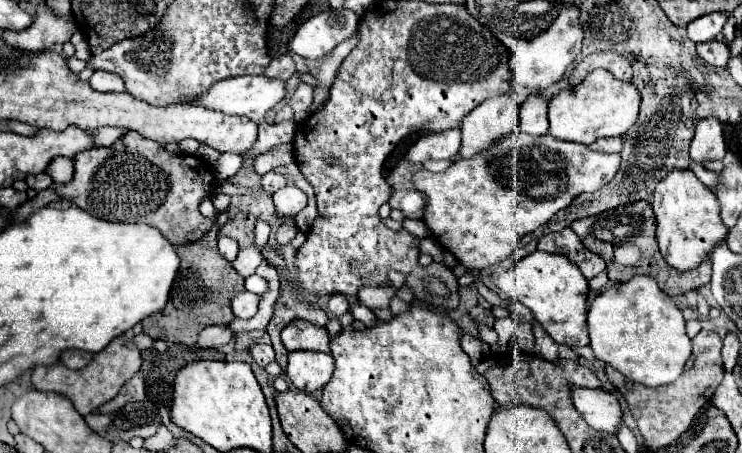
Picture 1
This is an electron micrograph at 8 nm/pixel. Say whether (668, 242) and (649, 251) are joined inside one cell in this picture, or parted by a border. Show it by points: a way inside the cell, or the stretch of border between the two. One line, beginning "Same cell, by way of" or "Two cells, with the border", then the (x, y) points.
Two cells, with the border (652, 203), (652, 209), (656, 218), (656, 241), (667, 264), (676, 268), (679, 272), (685, 273), (698, 268), (698, 265), (701, 265), (709, 258)

